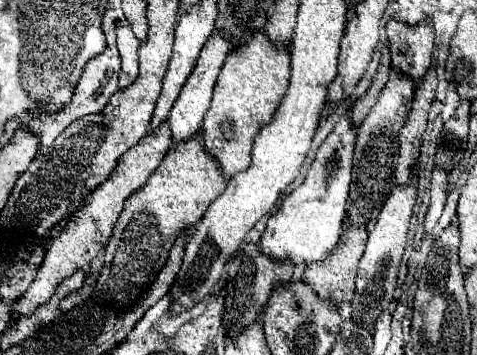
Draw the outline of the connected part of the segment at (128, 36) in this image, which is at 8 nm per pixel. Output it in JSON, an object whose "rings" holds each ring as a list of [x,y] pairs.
{"rings":[[[128,23],[118,27],[118,49],[122,57],[122,73],[120,73],[120,89],[126,89],[138,77],[138,47],[140,41],[136,39],[132,27]]]}

